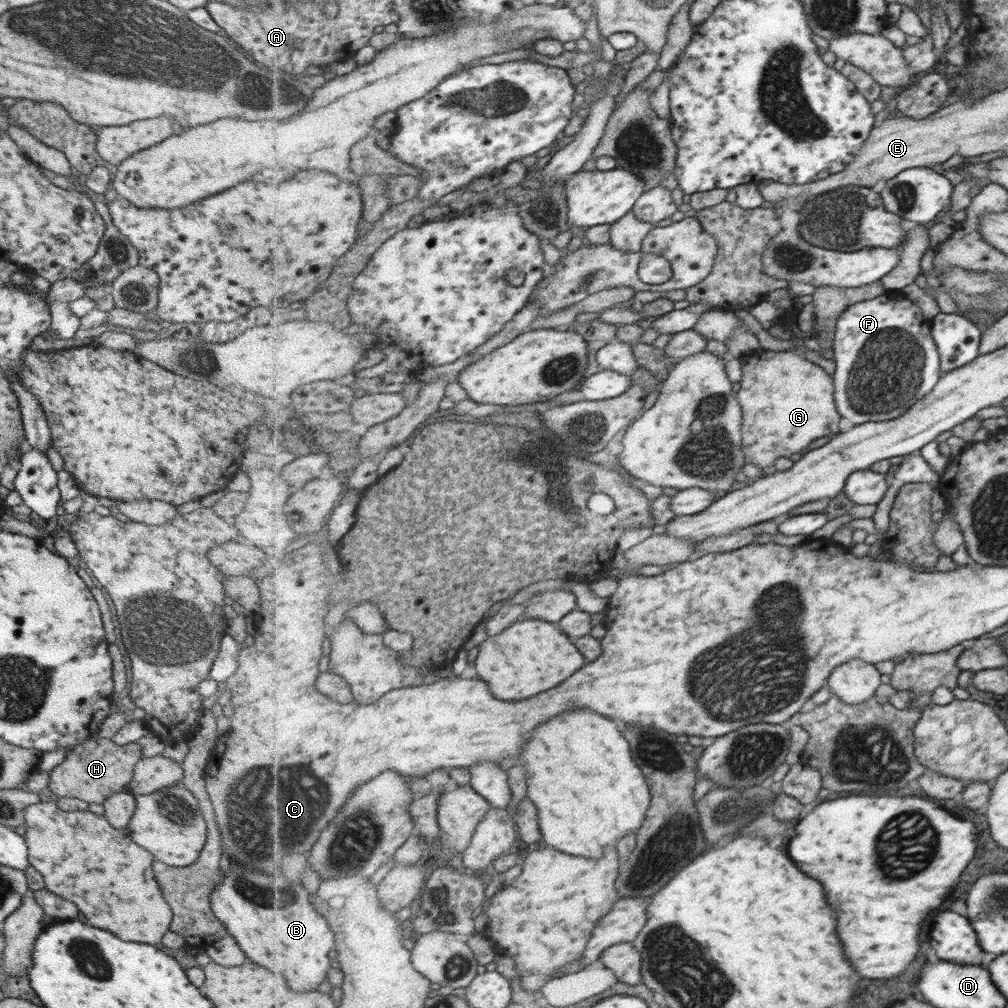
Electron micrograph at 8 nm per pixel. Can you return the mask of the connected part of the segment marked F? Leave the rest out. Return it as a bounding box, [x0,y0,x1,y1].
[834,291,941,425]

